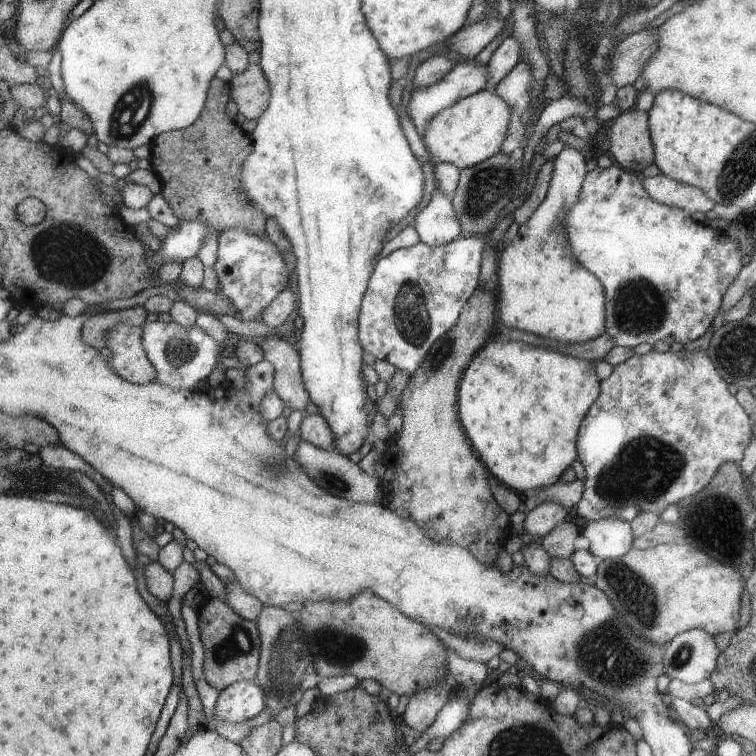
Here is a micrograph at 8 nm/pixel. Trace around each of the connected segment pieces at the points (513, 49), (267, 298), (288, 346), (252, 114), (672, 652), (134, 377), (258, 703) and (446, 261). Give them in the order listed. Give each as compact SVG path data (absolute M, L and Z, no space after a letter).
M514 35L505 38L486 64L489 77L485 88L494 91L499 82L518 64L518 58L523 56L522 52L523 46L519 39Z
M240 227L220 230L217 241L217 258L213 267L222 283L220 294L232 301L238 311L238 319L244 322L258 321L264 309L288 287L290 268L283 254L265 234L261 237Z
M281 337L254 338L263 350L268 362L276 366L275 392L293 410L306 414L305 406L310 401L301 373L299 350L291 340Z
M248 65L248 68L232 78L232 98L239 113L247 119L258 120L270 105L271 85L260 65Z
M698 627L688 629L666 646L664 674L688 684L710 678L719 653L713 634Z
M119 324L113 327L107 333L107 346L112 350L112 357L108 357L108 362L114 367L116 374L119 374L124 380L137 385L145 385L156 381L157 374L155 368L152 366L150 359L145 355L143 342L141 341L141 334L143 333L143 326L130 326Z
M238 681L219 692L212 725L216 721L241 723L260 714L266 706L266 692L255 681Z
M460 234L452 242L441 247L431 247L420 242L411 247L396 249L388 254L388 256L380 259L375 264L371 282L368 285L367 292L363 296L363 309L360 311L360 342L363 342L364 350L378 360L385 360L393 364L398 370L406 372L411 377L420 368L424 360L426 360L432 345L458 322L459 314L465 308L468 300L470 300L472 293L480 285L479 274L481 273L482 249L486 243L488 243L488 240L483 240L482 236Z

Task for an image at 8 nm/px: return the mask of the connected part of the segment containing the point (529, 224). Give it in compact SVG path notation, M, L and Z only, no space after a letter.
M566 145L554 162L543 202L519 226L498 260L499 315L502 325L563 343L585 343L599 337L606 325L603 282L575 257L564 226L565 216L579 200L586 174L584 156Z

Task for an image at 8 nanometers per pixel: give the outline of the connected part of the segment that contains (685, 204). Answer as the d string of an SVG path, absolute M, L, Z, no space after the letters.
M664 174L641 177L647 193L660 204L678 207L690 214L698 211L706 213L714 208L715 202L694 185L678 182Z

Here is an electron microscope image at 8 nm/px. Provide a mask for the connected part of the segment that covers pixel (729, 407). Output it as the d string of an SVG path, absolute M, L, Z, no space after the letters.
M652 349L647 354L639 355L634 353L628 360L613 367L613 371L608 378L602 381L602 392L598 400L591 406L590 412L584 417L582 428L578 434L579 460L585 470L584 492L580 502L576 505L576 512L588 521L598 521L604 517L616 517L623 521L631 522L640 511L653 512L659 515L669 504L684 502L690 496L698 494L702 488L711 484L720 466L728 461L738 463L744 456L744 450L752 438L752 424L750 424L747 410L742 408L739 400L736 400L728 392L726 379L719 373L715 363L709 354L702 349L686 351L682 349L678 352L659 351Z

